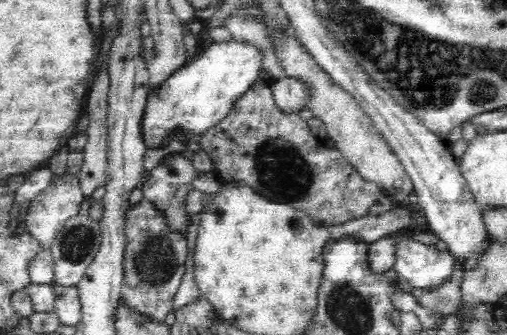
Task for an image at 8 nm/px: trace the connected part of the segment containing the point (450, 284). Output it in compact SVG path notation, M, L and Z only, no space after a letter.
M454 260L451 275L437 287L431 289L411 286L411 295L417 303L439 316L455 313L461 300L461 283L465 271L465 261Z

